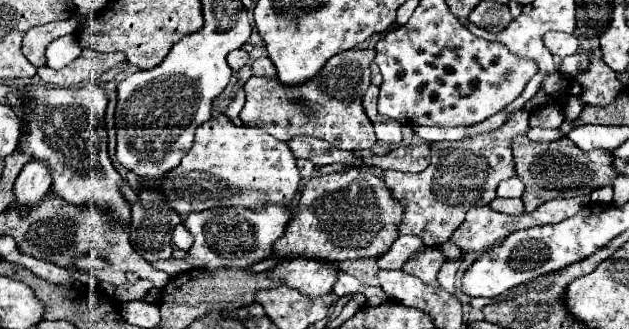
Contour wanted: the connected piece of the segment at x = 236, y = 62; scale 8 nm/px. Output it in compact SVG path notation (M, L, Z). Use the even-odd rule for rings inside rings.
M236 49L236 51L228 53L228 65L230 65L232 71L240 71L244 65L248 65L248 61L250 61L250 57L242 49Z

